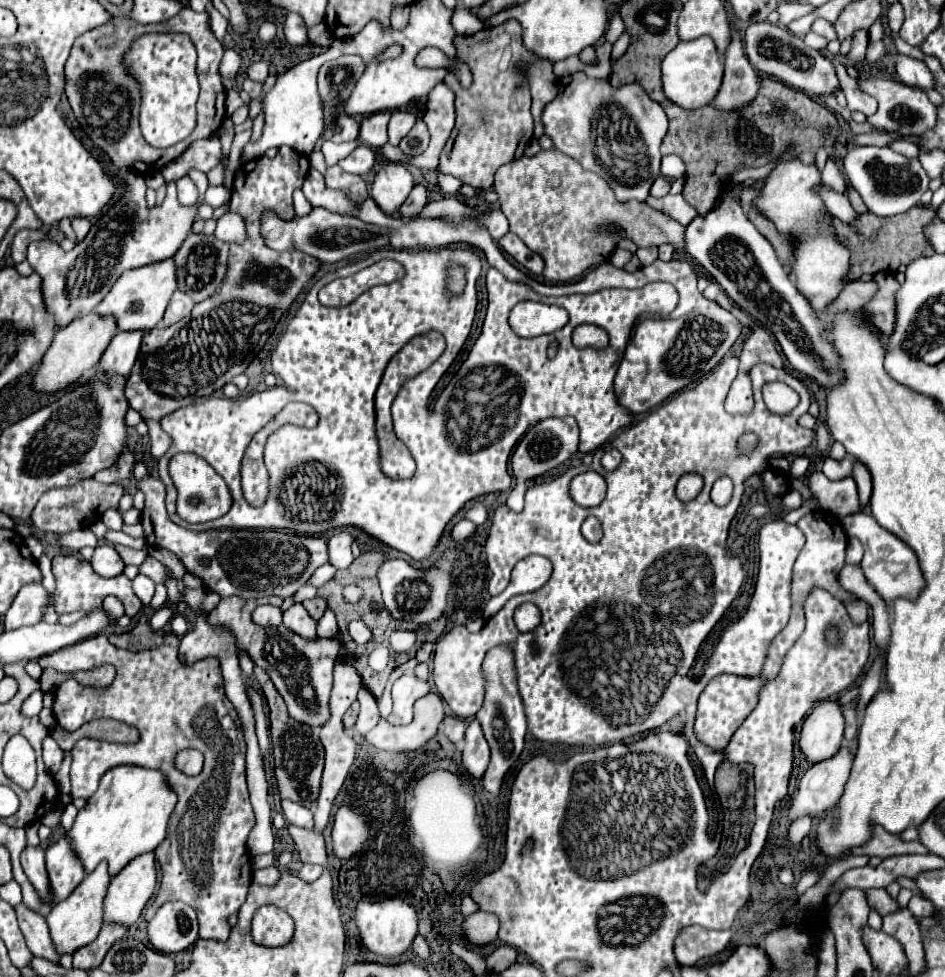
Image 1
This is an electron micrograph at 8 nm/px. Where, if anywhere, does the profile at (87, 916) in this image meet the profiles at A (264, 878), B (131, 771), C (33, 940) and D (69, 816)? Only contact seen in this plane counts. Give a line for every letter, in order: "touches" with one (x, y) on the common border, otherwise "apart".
A: apart
B: touches (107, 867)
C: touches (51, 937)
D: apart

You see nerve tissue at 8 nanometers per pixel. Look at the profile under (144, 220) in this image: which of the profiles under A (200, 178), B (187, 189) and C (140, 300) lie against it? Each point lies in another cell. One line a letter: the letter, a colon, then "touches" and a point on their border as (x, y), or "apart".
A: touches (203, 194)
B: touches (178, 197)
C: touches (129, 270)

